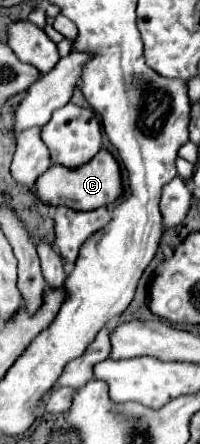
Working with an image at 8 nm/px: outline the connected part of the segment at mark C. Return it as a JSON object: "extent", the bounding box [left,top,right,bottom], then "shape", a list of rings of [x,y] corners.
{"extent":[33,149,121,211],"shape":[[[101,149],[89,163],[75,167],[75,169],[51,165],[49,171],[45,171],[45,175],[37,179],[33,193],[45,205],[63,205],[63,207],[77,209],[77,211],[89,211],[89,209],[103,207],[121,195],[121,171],[113,155]]]}

